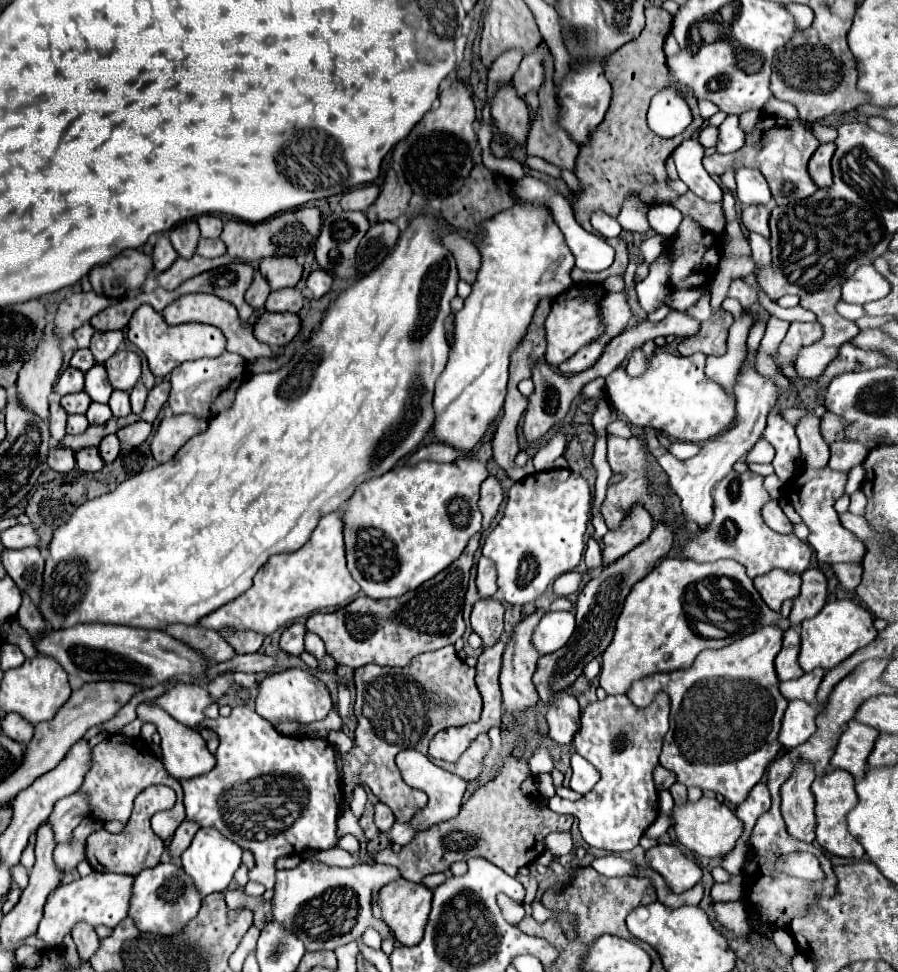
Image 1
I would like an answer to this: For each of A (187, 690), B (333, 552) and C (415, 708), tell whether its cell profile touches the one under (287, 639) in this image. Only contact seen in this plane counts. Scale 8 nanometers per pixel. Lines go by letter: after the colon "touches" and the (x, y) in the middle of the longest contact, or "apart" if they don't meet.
A: apart
B: touches (292, 621)
C: apart

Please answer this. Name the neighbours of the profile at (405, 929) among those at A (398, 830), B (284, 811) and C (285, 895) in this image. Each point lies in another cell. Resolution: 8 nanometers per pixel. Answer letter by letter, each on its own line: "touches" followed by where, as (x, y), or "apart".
A: apart
B: apart
C: touches (388, 883)

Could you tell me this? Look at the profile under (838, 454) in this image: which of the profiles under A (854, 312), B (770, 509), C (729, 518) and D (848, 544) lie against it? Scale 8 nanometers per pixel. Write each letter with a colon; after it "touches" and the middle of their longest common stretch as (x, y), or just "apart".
A: apart
B: apart
C: apart
D: touches (836, 469)

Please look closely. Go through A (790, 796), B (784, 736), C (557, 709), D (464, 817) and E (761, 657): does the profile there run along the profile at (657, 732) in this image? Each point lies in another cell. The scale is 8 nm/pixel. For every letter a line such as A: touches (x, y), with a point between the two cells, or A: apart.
A: apart
B: apart
C: touches (578, 727)
D: touches (557, 812)
E: touches (668, 715)

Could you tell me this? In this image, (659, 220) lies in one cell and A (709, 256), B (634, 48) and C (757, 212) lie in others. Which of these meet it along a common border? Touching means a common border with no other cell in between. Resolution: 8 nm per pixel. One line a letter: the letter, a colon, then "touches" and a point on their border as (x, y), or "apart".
A: touches (678, 227)
B: touches (660, 203)
C: apart

